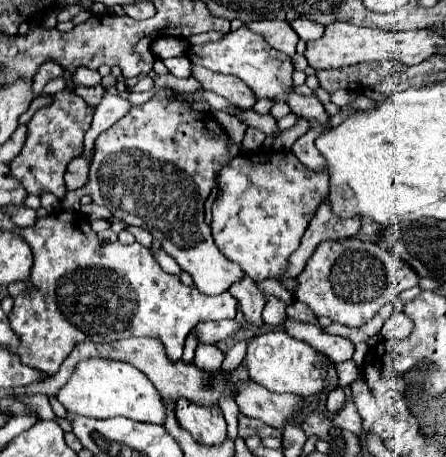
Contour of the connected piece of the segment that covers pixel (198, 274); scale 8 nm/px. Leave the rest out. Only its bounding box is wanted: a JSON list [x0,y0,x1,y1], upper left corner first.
[87,90,245,296]

